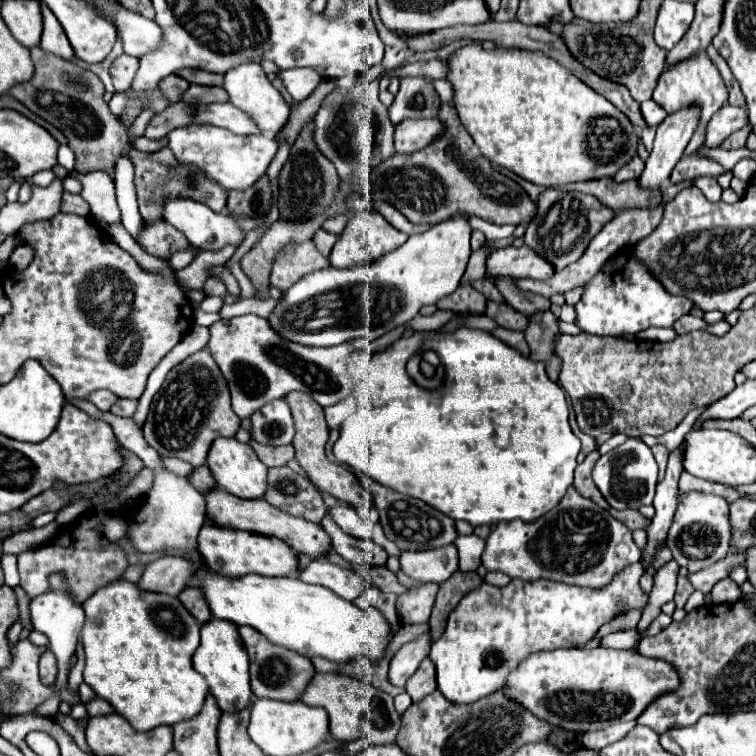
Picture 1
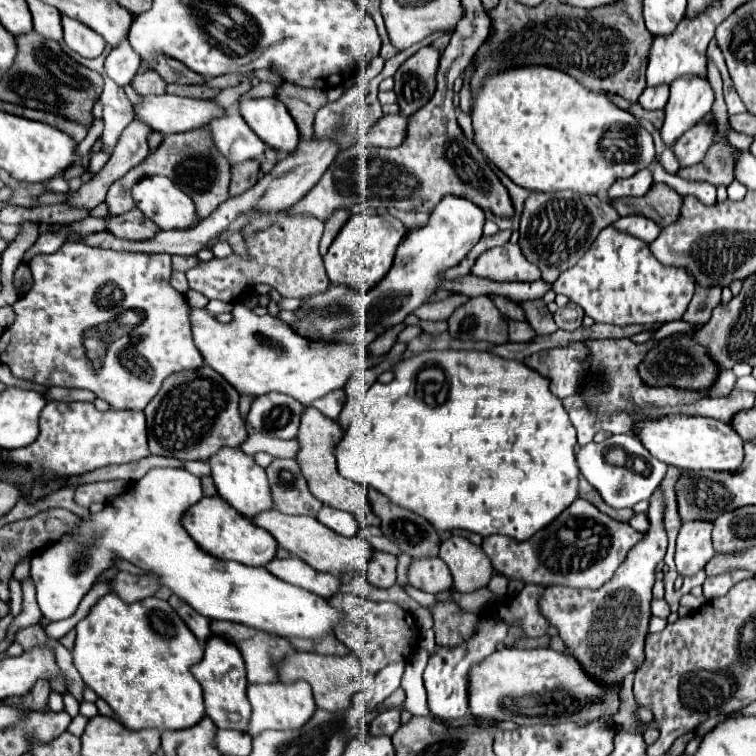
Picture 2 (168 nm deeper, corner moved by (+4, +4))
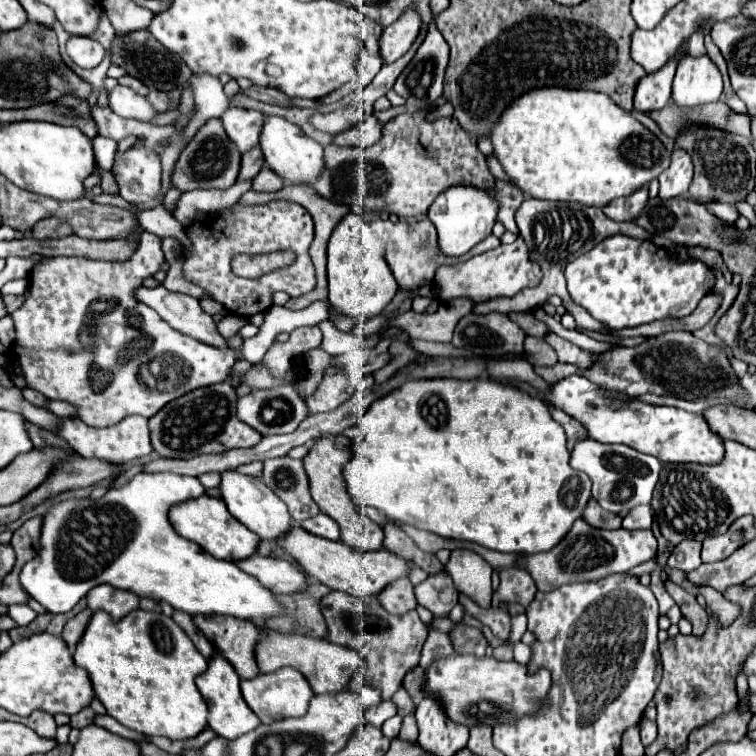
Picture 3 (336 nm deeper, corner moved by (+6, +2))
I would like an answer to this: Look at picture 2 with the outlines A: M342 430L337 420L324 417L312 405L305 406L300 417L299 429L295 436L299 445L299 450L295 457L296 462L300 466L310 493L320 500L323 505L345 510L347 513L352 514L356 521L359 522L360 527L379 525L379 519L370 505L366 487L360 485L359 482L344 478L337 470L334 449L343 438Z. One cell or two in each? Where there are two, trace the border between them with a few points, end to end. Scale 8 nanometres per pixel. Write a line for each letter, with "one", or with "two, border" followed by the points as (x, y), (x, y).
A: one

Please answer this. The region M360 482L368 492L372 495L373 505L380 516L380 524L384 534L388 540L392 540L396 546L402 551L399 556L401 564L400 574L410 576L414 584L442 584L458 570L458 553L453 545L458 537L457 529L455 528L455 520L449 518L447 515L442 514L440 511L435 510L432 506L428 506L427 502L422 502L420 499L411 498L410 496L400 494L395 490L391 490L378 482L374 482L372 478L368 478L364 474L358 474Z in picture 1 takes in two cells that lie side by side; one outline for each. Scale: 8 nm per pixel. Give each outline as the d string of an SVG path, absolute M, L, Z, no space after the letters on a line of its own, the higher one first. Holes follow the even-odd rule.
M358 474L360 482L372 495L373 505L380 516L380 524L388 540L401 551L423 551L449 546L458 537L455 520L428 506L427 502L391 490L364 474Z
M453 544L423 551L402 551L400 574L410 576L414 584L442 584L458 570L458 553Z

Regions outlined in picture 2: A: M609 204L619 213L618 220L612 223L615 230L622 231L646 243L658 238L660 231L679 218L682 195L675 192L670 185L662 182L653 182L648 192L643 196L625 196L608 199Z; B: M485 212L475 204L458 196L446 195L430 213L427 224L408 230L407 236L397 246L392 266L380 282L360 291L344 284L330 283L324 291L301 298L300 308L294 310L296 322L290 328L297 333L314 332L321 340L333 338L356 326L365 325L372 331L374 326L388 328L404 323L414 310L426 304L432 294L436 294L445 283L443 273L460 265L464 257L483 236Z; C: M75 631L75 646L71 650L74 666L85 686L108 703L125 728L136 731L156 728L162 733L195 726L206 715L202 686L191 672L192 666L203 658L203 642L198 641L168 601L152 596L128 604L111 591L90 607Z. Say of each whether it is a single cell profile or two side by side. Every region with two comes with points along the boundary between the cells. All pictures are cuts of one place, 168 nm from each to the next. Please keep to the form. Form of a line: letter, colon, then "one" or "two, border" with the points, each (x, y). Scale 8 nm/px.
A: two, border (619, 217), (628, 214), (639, 214), (653, 219), (662, 228)
B: one
C: one

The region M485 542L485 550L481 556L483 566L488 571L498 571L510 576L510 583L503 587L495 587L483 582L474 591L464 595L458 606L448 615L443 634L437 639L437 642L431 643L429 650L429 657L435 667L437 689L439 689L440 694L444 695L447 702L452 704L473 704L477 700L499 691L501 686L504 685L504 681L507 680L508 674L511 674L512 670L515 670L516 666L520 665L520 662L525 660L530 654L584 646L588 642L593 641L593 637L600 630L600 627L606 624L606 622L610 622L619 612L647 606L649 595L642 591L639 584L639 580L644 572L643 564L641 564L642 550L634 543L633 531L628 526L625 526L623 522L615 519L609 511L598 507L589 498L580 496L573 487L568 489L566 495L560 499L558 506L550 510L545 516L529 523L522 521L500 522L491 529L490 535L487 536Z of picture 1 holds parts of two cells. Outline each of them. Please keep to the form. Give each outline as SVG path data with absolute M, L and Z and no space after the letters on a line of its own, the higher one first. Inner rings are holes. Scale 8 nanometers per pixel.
M571 487L560 499L556 508L534 522L508 521L500 522L490 531L485 539L485 550L481 560L488 571L502 572L511 579L525 581L553 580L572 586L601 590L608 586L625 567L641 561L641 548L633 540L633 531L619 522L609 511L603 510L589 500L583 498Z
M641 561L627 566L614 576L608 586L592 590L554 582L553 580L525 581L511 579L508 585L495 587L483 582L474 591L461 598L458 606L448 615L443 634L437 642L431 643L429 657L435 667L436 684L440 694L447 702L456 705L473 704L504 685L508 674L532 653L557 649L570 649L584 646L606 622L610 622L621 611L630 611L647 606L649 595L640 588L639 580L643 575Z

